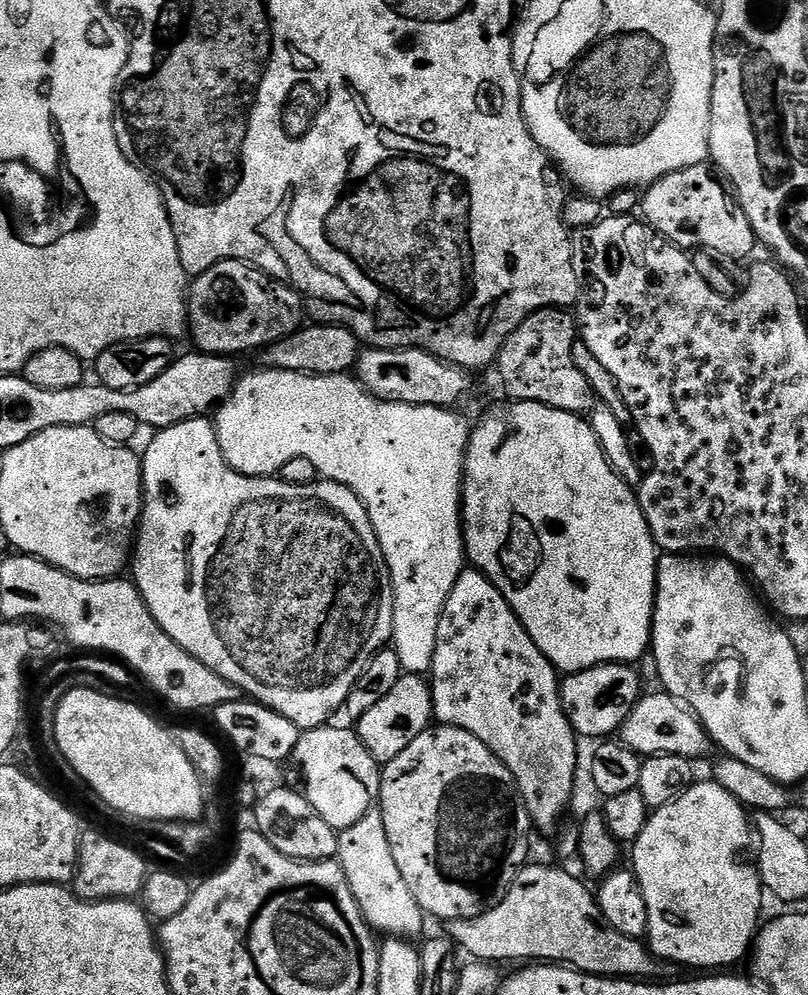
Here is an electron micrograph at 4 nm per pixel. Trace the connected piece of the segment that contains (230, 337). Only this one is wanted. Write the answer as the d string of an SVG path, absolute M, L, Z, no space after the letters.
M223 260L191 281L186 324L201 352L235 357L236 352L263 350L301 327L304 304L301 293L277 282L265 272L240 260Z

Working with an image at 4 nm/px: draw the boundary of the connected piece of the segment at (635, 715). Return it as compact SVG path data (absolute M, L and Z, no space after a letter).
M663 690L649 691L641 695L620 728L618 736L631 752L641 758L674 754L696 762L699 761L699 756L706 755L714 748L712 739L700 725L700 719L696 717L695 712L681 706L673 696Z

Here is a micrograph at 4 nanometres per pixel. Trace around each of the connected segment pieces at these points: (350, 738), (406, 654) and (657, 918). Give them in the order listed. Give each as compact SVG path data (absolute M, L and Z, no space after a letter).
M317 726L307 729L301 735L294 753L294 760L300 763L300 772L304 775L302 792L308 797L310 806L330 827L343 830L354 826L367 812L373 811L380 795L381 765L368 753L366 746L351 727L332 728L333 726Z
M261 367L261 372L252 372L249 376L241 375L236 382L236 389L229 394L225 403L221 404L214 416L216 426L216 437L220 443L222 454L226 458L226 462L235 470L241 472L244 476L270 476L275 477L282 466L286 466L286 462L290 462L294 458L310 458L310 462L314 462L317 473L323 479L333 480L342 486L346 486L353 494L362 502L362 506L366 506L366 514L370 518L370 522L374 526L374 534L378 538L378 546L382 546L382 554L386 558L386 566L390 570L390 578L392 579L392 593L394 594L394 626L392 627L391 643L396 649L398 658L400 659L400 667L408 674L428 674L432 670L432 659L434 658L434 646L438 642L438 618L442 614L442 610L446 606L446 598L450 598L450 590L454 590L454 582L458 582L460 573L466 567L466 553L464 551L464 530L462 527L462 489L464 487L464 455L468 453L468 438L470 435L470 424L467 424L460 416L455 416L455 411L446 408L435 408L434 406L410 406L409 404L399 404L398 402L386 402L374 398L364 387L361 386L359 379L355 375L345 374L342 376L306 376L303 372L287 372L286 370L278 370L277 368Z
M709 782L709 784L693 783L692 787L685 790L677 800L655 809L649 815L642 834L638 834L638 838L631 845L632 864L630 864L630 868L631 871L636 873L636 880L640 883L640 889L642 890L642 898L646 898L646 910L648 911L646 943L651 948L653 956L664 962L669 960L672 964L689 964L692 968L720 970L723 969L720 968L723 964L732 964L735 960L740 960L743 956L745 959L749 955L758 935L758 929L762 924L760 907L764 904L766 893L764 885L760 882L759 871L751 863L748 863L748 865L740 861L740 855L743 854L744 847L748 844L748 832L750 836L750 816L744 805L738 802L738 798L734 798L734 794L730 794L730 790L726 790L721 784L715 782Z

